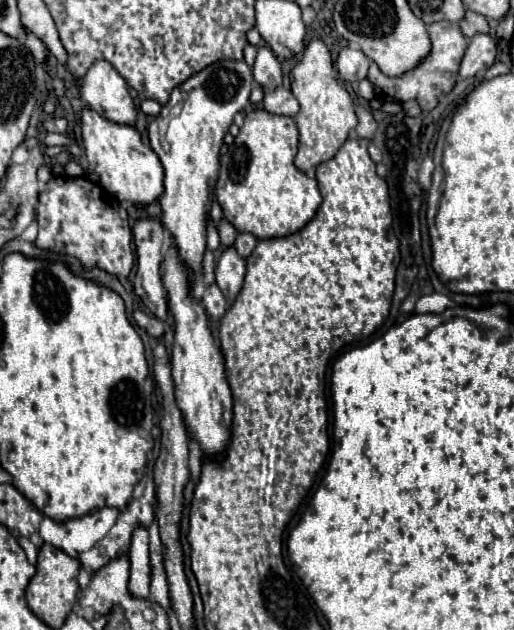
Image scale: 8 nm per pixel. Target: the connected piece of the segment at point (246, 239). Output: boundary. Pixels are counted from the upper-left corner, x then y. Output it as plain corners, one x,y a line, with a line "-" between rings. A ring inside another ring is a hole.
238,234
234,248
236,248
236,252
238,252
242,258
248,258
248,256
252,254
256,242
258,242
258,240
256,240
252,234

